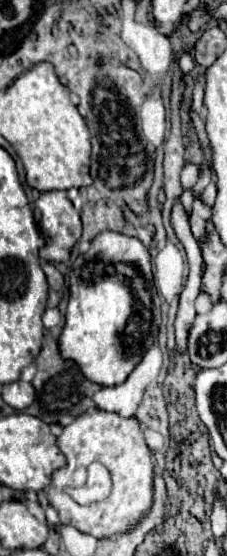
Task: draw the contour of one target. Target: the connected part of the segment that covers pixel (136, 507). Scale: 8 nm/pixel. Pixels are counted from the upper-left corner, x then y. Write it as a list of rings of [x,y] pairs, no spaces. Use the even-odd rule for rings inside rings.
[[[103,409],[87,411],[75,417],[71,425],[63,427],[63,433],[57,437],[57,447],[65,455],[67,467],[81,467],[99,461],[109,469],[113,481],[113,491],[105,501],[79,505],[71,495],[65,493],[61,485],[61,479],[67,477],[55,471],[51,485],[47,487],[47,499],[59,511],[59,519],[63,525],[73,525],[81,533],[89,533],[101,539],[129,531],[149,511],[153,499],[153,455],[145,445],[141,425],[139,421],[135,421],[135,417],[127,419]]]

